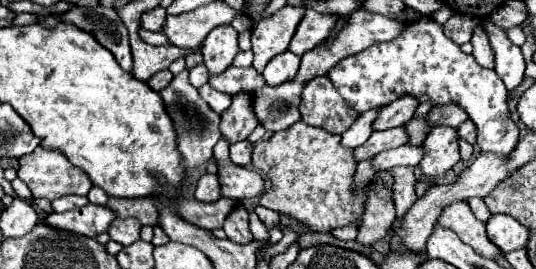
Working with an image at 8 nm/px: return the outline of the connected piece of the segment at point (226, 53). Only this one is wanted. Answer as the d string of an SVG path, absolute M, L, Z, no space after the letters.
M216 26L204 40L202 46L204 64L210 70L210 74L220 74L224 68L228 68L238 54L238 32L230 26Z

